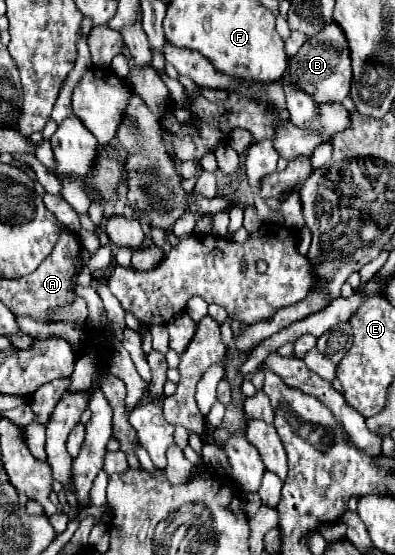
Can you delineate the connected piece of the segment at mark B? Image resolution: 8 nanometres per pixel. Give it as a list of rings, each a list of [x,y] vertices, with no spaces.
[[[336,22],[326,24],[318,36],[312,36],[308,44],[304,44],[304,48],[300,48],[300,52],[290,58],[290,68],[292,76],[300,80],[300,86],[306,92],[312,92],[312,98],[318,104],[320,100],[342,102],[350,94],[350,84],[352,84],[352,60],[344,30]]]

